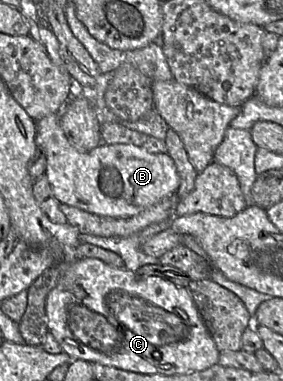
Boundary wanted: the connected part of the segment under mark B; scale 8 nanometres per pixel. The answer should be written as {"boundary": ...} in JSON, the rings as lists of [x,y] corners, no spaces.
{"boundary":[[[56,114],[37,120],[35,126],[35,142],[46,155],[45,175],[61,203],[99,216],[129,218],[179,187],[176,165],[167,153],[152,154],[131,144],[104,143],[89,152],[79,152],[68,142]]]}

